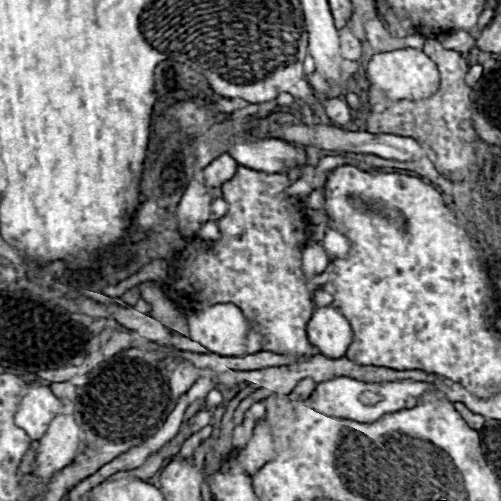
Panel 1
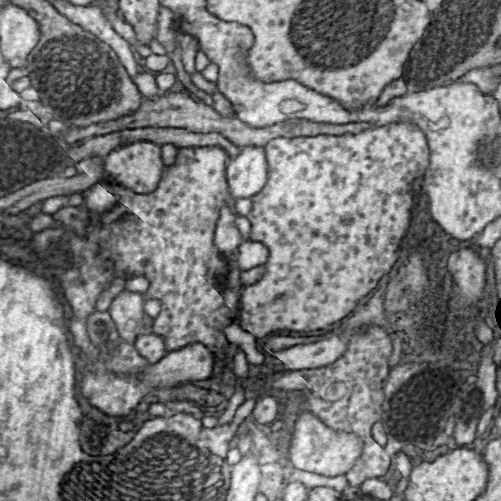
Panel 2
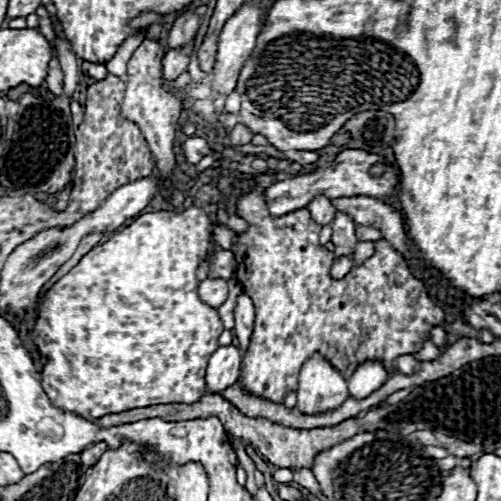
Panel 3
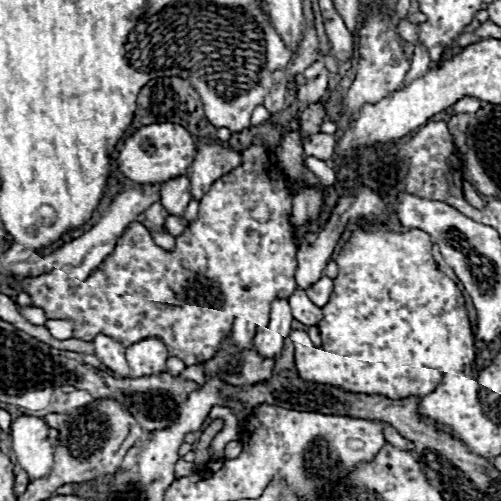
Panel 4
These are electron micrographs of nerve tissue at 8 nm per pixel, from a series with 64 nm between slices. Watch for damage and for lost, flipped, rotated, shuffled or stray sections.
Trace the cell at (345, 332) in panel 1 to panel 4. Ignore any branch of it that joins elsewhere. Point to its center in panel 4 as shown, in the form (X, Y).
(267, 341)

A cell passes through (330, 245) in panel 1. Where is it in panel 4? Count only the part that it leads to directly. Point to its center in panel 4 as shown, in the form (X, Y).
(319, 293)

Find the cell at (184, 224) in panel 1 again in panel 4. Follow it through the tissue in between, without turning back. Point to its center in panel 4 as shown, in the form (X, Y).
(176, 194)

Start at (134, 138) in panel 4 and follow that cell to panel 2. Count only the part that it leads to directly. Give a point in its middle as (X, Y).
(116, 393)

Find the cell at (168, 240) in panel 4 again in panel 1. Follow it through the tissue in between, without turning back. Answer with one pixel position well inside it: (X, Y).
(208, 233)

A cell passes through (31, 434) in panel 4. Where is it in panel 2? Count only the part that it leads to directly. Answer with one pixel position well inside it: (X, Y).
(19, 32)

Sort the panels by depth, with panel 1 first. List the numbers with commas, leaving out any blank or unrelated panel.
1, 2, 3, 4

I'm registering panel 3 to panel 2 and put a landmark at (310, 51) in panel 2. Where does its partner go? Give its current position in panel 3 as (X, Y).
(164, 487)

